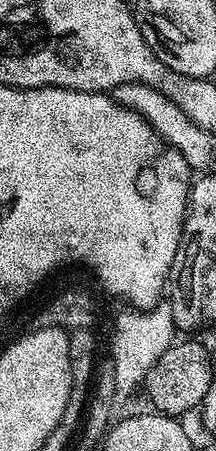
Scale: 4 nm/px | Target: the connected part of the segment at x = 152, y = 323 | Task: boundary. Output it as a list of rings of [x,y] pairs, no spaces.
[[[162,299],[151,308],[125,307],[122,309],[123,311],[116,317],[113,325],[111,351],[109,351],[115,375],[111,416],[116,420],[146,414],[146,396],[141,393],[135,395],[135,393],[137,389],[140,390],[151,367],[174,344],[177,337],[170,300]]]

